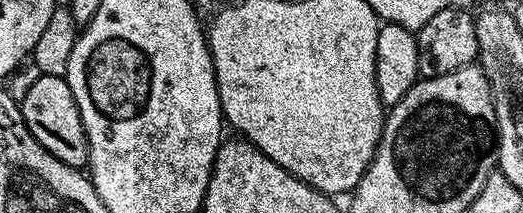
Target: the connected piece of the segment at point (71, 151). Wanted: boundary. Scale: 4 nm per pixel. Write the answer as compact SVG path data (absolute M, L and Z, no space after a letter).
M42 73L34 85L30 85L30 93L19 100L20 112L24 124L30 133L58 161L77 169L88 162L88 138L82 125L82 117L78 105L74 101L74 93L70 93L67 78L60 73Z

